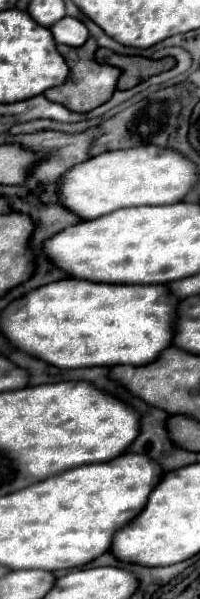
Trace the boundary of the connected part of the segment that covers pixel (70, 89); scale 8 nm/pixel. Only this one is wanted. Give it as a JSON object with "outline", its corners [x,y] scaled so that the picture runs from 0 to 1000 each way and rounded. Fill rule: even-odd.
{"outline":[[[440,63],[420,77],[400,77],[390,83],[370,83],[360,77],[290,77],[290,87],[310,90],[310,97],[330,100],[330,107],[350,110],[350,124],[330,130],[330,137],[310,144],[250,147],[220,154],[220,160],[260,170],[300,170],[320,177],[340,177],[340,184],[370,187],[450,187],[470,180],[490,180],[500,174],[540,170],[550,160],[580,150],[580,137],[600,127],[600,117],[580,110],[530,110],[530,107],[490,107],[470,100],[470,87],[480,87],[480,67]]]}

